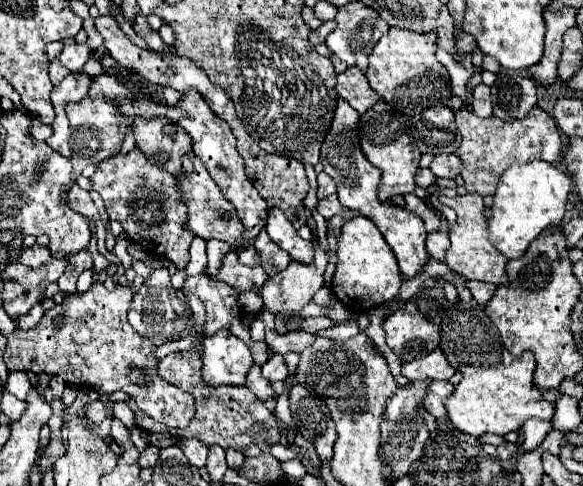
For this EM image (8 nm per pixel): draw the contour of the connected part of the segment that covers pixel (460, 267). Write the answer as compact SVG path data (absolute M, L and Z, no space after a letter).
M466 193L466 195L456 195L456 197L440 197L442 205L452 207L458 213L458 223L454 225L450 233L450 249L446 251L446 263L450 269L456 273L464 275L466 279L476 279L476 281L488 281L494 285L506 283L506 263L508 259L502 257L496 249L490 245L488 237L488 219L484 217L484 199L478 193Z

